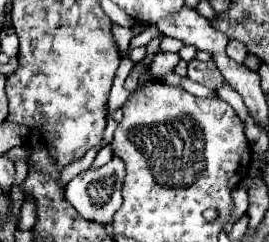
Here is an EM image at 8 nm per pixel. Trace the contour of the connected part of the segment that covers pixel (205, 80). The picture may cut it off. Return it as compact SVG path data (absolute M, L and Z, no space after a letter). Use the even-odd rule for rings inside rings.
M191 60L191 62L189 62L187 76L189 76L191 80L195 80L195 82L207 86L207 88L213 90L213 92L217 92L217 88L219 88L221 84L225 84L221 72L215 68L215 64L211 64L211 60L209 60L209 62L203 62L203 64L199 64L199 60Z

